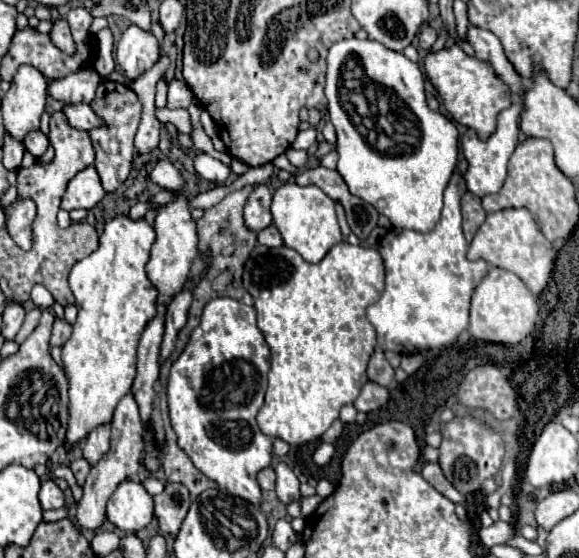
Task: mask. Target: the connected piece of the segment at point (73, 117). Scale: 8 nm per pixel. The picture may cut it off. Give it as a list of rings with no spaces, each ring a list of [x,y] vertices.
[[[66,104],[64,106],[64,114],[68,118],[68,124],[76,130],[92,130],[94,126],[100,126],[102,120],[92,112],[92,108],[88,104]]]

